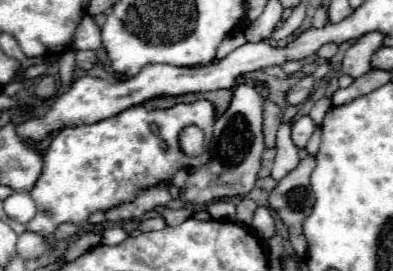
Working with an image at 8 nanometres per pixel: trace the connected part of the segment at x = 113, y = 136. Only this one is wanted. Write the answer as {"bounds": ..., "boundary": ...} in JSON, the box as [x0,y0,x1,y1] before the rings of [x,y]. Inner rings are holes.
{"bounds":[27,101,213,245],"boundary":[[[195,101],[161,111],[147,111],[143,105],[135,105],[117,117],[93,125],[61,129],[43,155],[43,173],[31,191],[37,203],[37,215],[27,223],[27,229],[41,233],[53,245],[57,225],[81,225],[91,213],[107,211],[135,199],[141,189],[167,181],[177,169],[189,169],[209,161],[213,123],[213,105],[209,101]],[[189,125],[197,125],[205,133],[205,151],[197,157],[185,155],[179,147],[179,135]]]}

